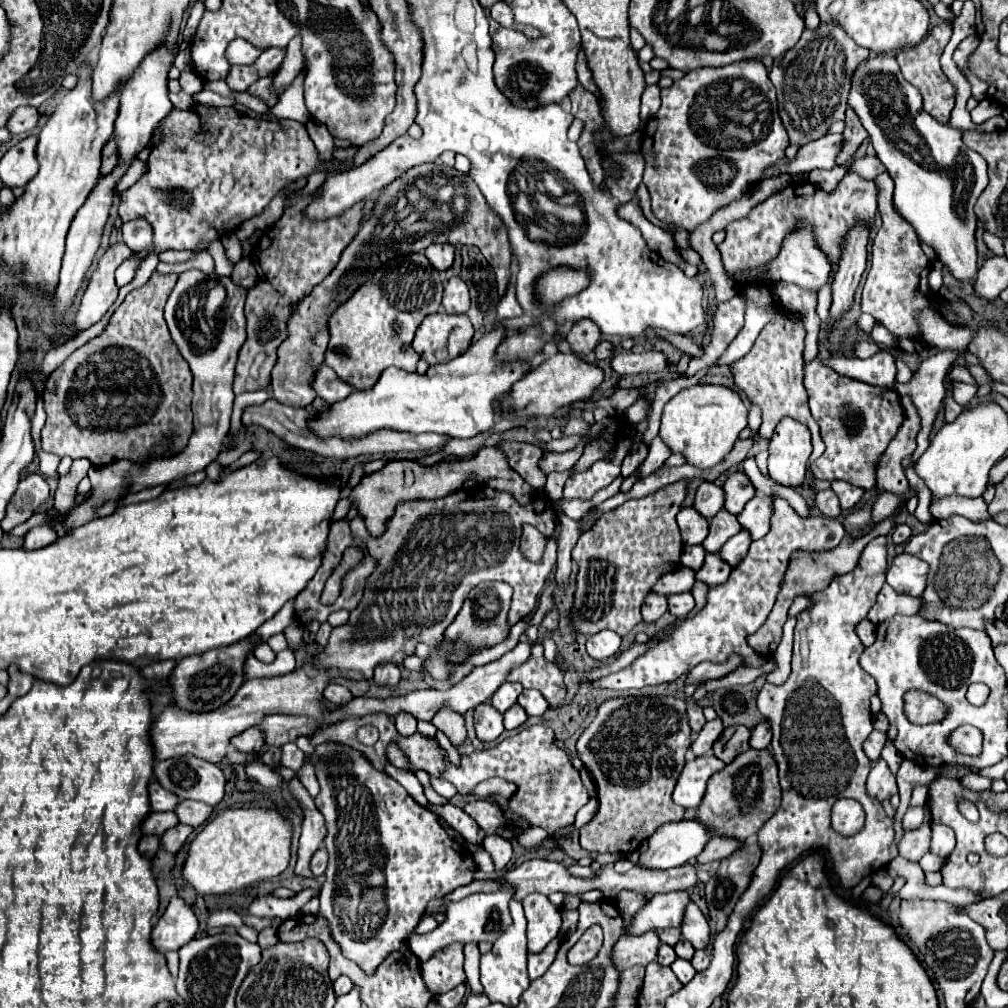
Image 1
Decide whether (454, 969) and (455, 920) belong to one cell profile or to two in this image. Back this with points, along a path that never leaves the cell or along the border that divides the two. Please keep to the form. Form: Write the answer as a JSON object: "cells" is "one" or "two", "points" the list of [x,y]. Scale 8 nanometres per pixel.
{"cells":"two","points":[[421,963],[427,962],[440,950],[445,950],[453,945],[463,945]]}

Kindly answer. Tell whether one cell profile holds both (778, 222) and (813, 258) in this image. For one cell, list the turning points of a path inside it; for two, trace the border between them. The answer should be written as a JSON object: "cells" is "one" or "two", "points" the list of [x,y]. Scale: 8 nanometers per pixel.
{"cells":"two","points":[[780,252],[782,244],[786,239],[786,236],[788,234],[791,234],[791,231],[796,230],[798,224],[806,223]]}

